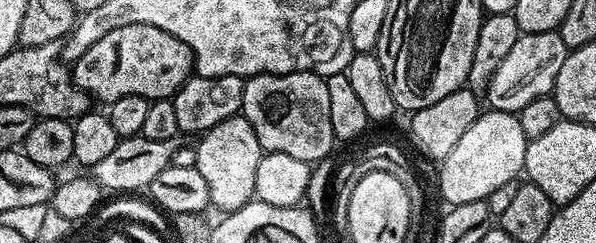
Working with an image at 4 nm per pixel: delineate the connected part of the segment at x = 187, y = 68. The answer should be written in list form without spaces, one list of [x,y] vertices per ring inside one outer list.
[[[138,24],[137,26],[121,26],[117,30],[109,30],[105,38],[93,42],[81,58],[74,61],[73,75],[75,85],[86,92],[88,97],[104,100],[104,105],[110,106],[117,98],[140,96],[146,100],[169,100],[175,92],[195,72],[195,56],[181,42],[181,38],[173,38],[173,34],[165,34],[165,30],[157,30],[157,26]]]

